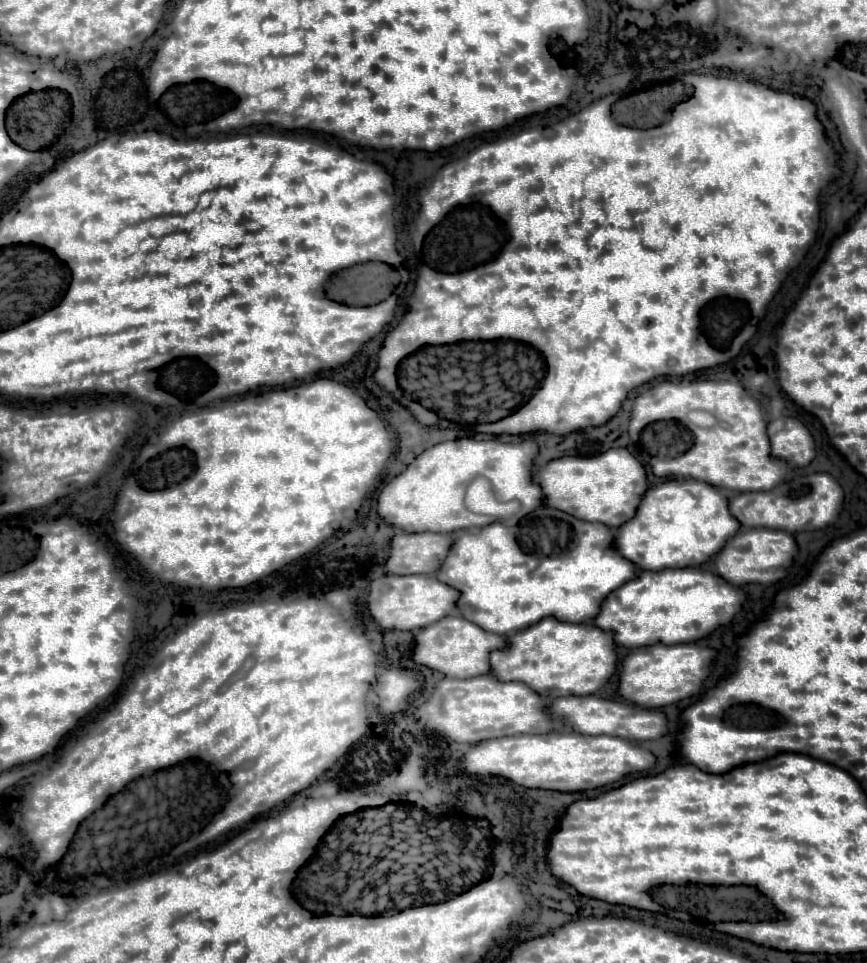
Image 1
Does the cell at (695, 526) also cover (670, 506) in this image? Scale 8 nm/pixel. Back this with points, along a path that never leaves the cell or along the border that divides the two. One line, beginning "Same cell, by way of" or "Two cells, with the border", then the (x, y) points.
Same cell, by way of (698, 522), (688, 516)

